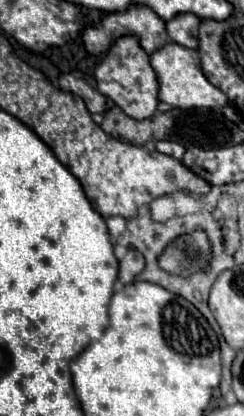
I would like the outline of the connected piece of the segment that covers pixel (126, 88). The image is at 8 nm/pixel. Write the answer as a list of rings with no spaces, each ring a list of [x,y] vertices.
[[[124,35],[114,41],[106,59],[96,69],[98,91],[110,97],[128,117],[132,119],[148,119],[156,113],[158,107],[158,79],[150,65],[148,53],[142,49],[140,39],[136,35]]]

